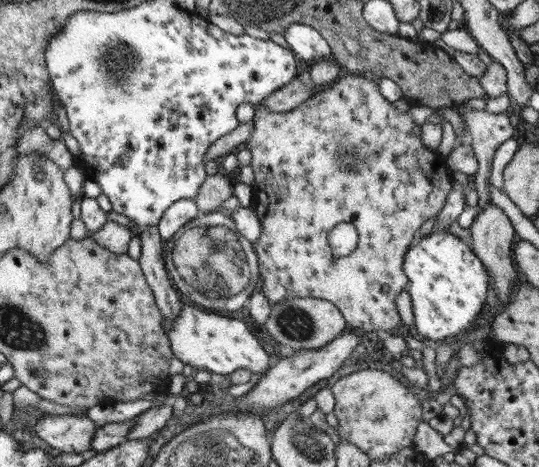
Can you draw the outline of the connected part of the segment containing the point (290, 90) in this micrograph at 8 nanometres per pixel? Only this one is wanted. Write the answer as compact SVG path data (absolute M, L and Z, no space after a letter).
M297 76L289 84L268 96L267 100L260 102L259 105L265 105L272 110L271 112L287 113L313 97L316 93L315 87L315 84L310 86L303 83Z

